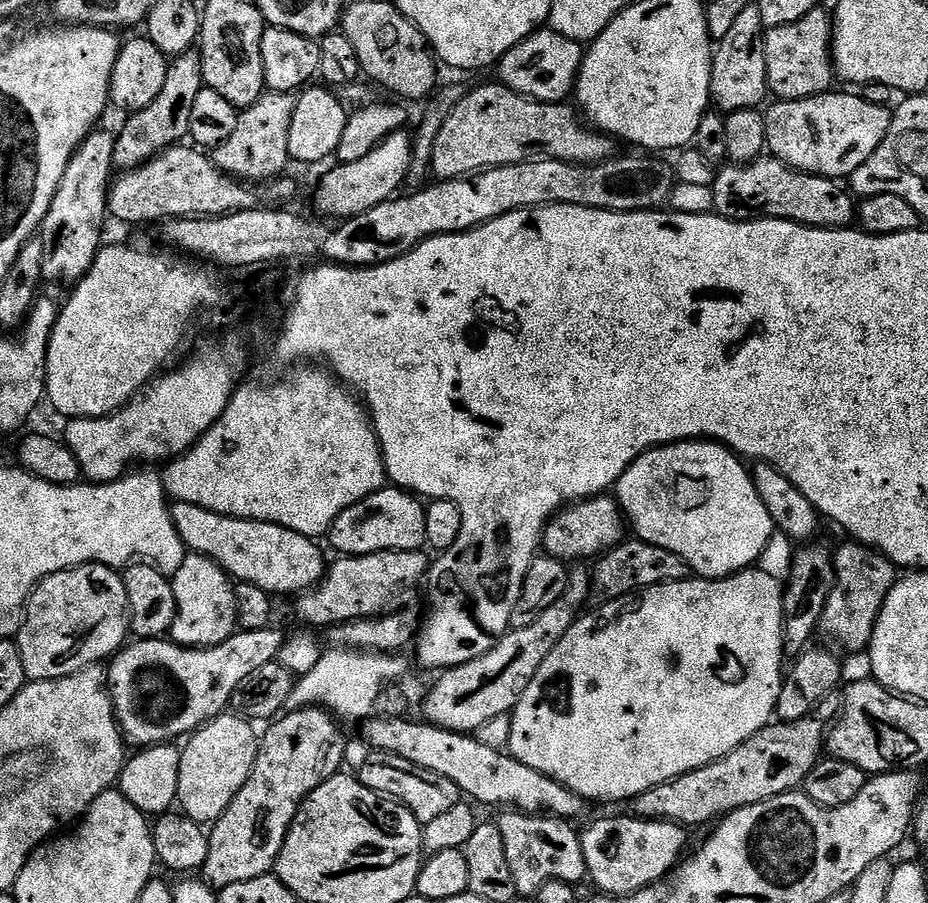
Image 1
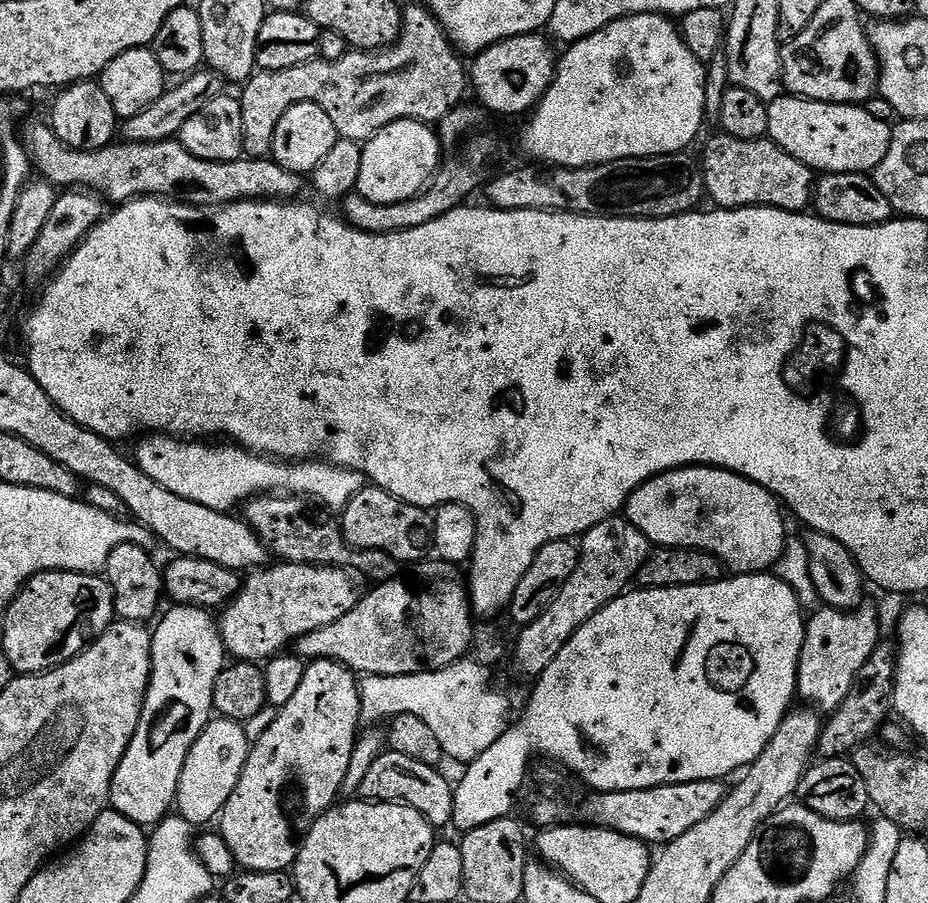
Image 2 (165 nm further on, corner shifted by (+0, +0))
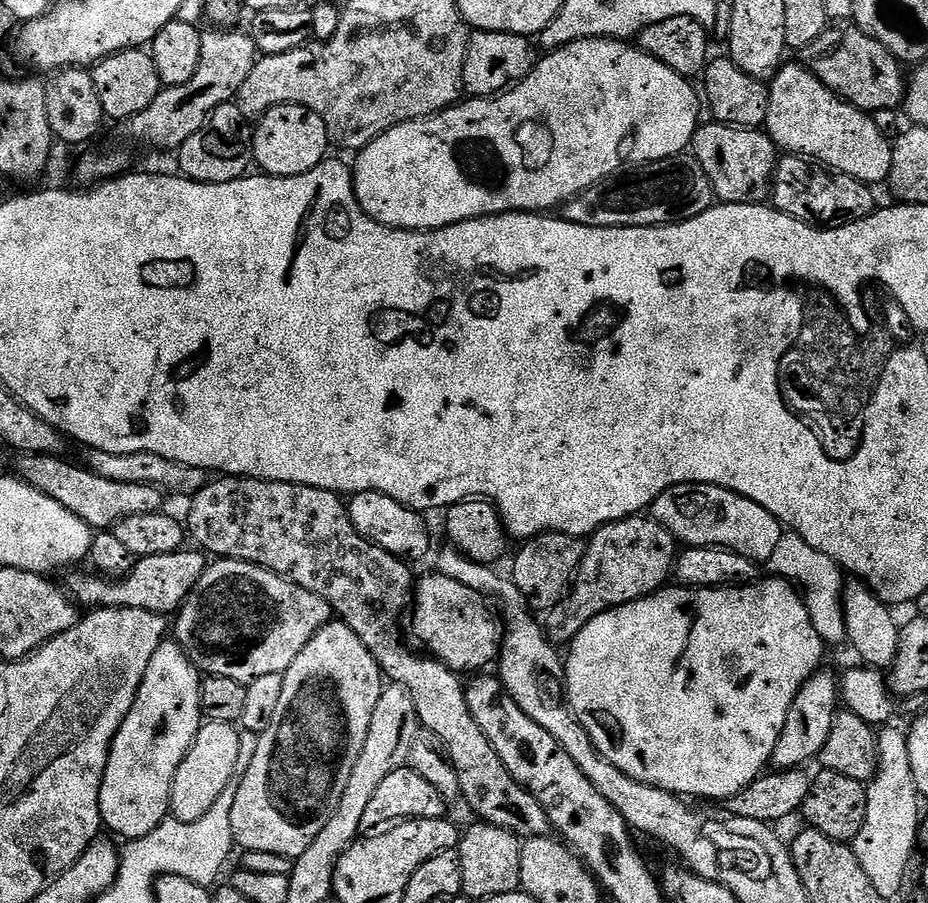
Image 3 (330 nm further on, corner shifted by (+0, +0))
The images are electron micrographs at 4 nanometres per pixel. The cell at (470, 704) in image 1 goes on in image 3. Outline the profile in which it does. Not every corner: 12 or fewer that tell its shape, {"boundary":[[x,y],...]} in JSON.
{"boundary":[[639,515],[587,541],[542,620],[567,646],[598,614],[660,591],[678,541]]}

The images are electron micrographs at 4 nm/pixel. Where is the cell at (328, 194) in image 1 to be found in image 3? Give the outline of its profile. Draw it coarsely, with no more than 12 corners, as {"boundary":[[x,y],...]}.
{"boundary":[[627,40],[355,153],[374,222],[559,209],[681,155],[702,100]]}

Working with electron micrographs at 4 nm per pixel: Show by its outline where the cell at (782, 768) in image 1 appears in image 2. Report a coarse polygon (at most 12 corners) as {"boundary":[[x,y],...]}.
{"boundary":[[881,639],[823,721],[823,759],[847,757],[889,719],[898,648]]}

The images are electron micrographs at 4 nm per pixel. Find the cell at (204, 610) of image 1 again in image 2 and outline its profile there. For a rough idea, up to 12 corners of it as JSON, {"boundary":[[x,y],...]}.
{"boundary":[[193,604],[151,629],[142,718],[111,807],[173,811],[186,754],[226,666],[217,617]]}

